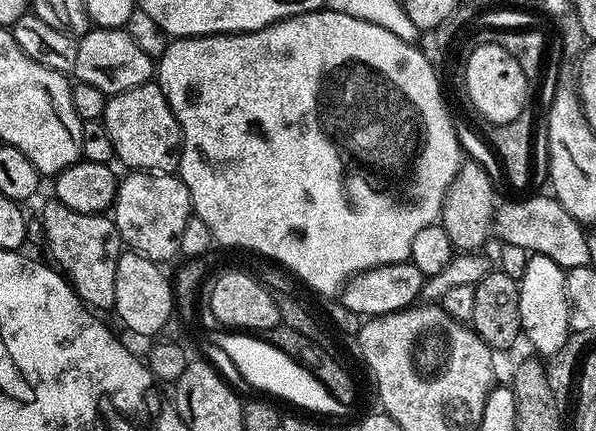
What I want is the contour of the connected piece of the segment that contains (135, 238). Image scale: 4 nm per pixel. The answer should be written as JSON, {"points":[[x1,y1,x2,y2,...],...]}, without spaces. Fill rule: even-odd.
{"points":[[132,171,129,177,121,176,116,186,116,200,110,210,116,222,116,229,120,233,121,242,131,252,141,253,146,259,154,262,170,260,180,253,180,240,186,223,193,217,190,191,186,191,186,183,182,183,179,176,171,173,155,171]]}

